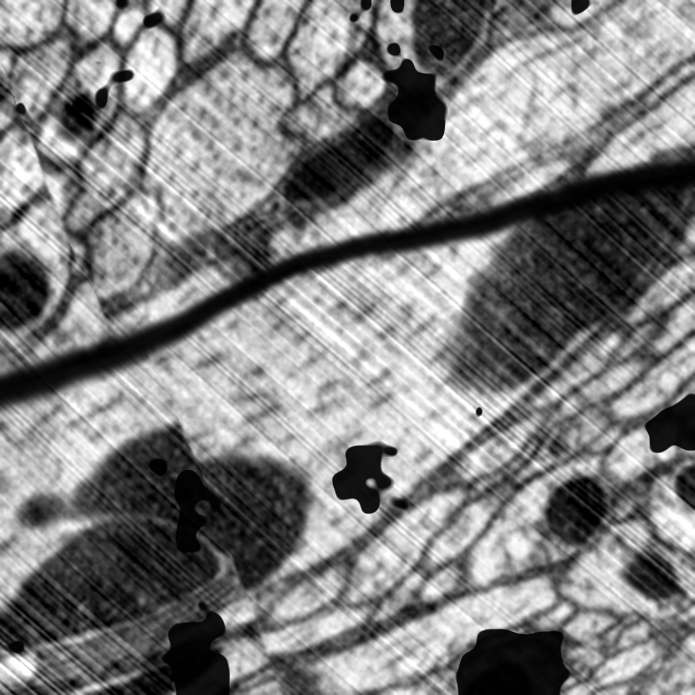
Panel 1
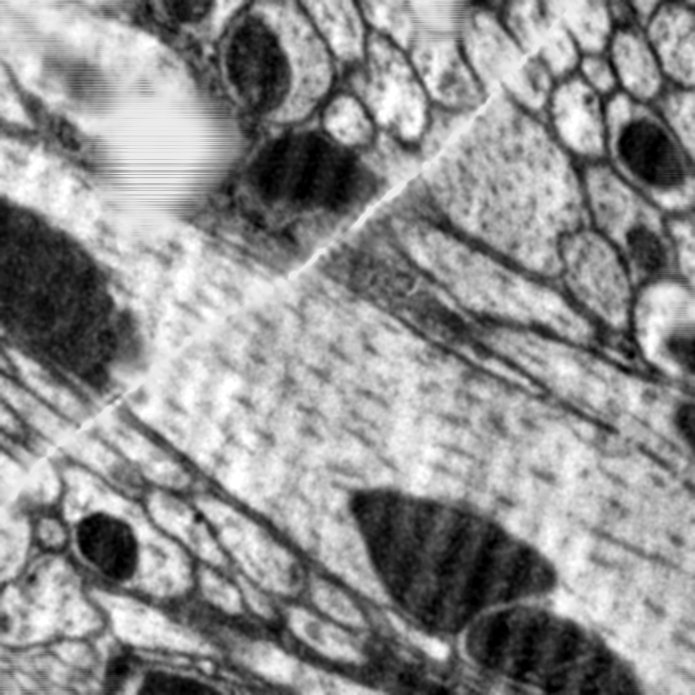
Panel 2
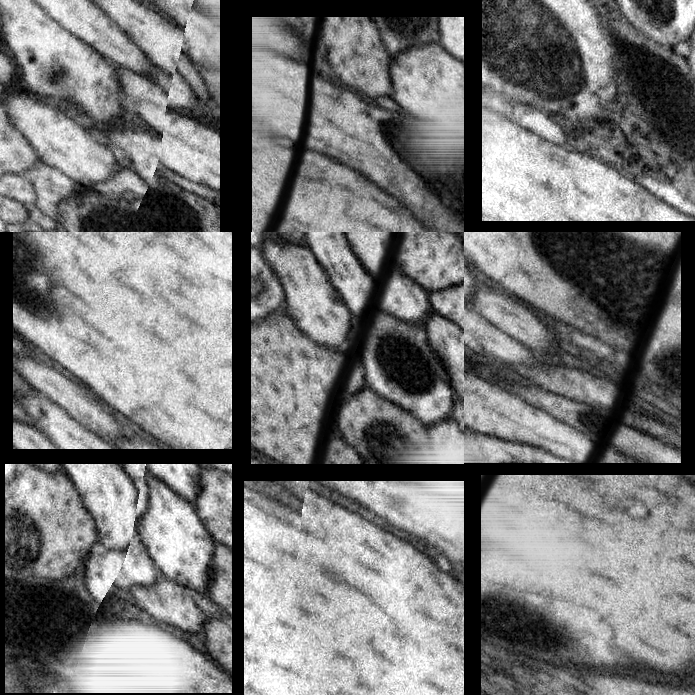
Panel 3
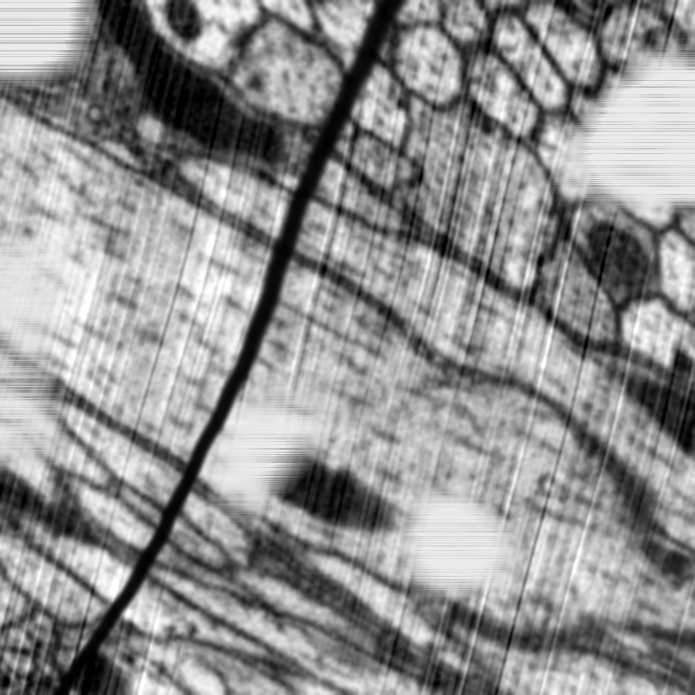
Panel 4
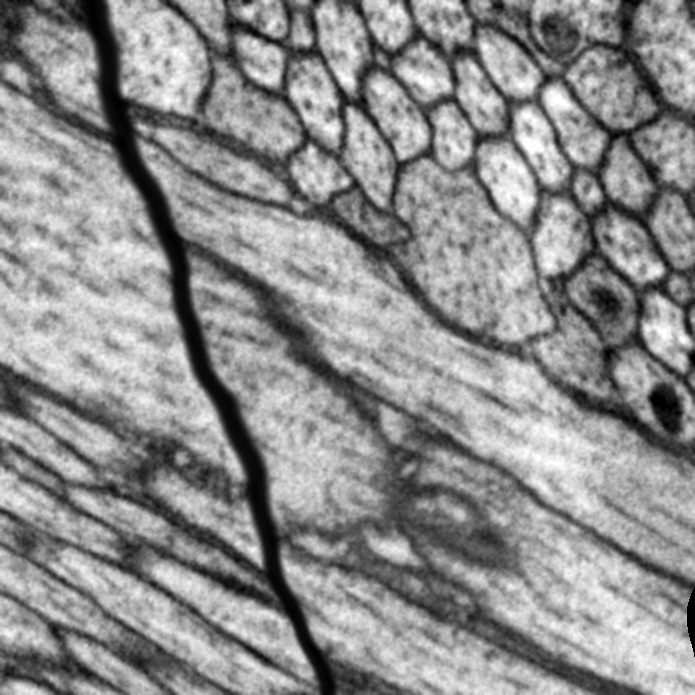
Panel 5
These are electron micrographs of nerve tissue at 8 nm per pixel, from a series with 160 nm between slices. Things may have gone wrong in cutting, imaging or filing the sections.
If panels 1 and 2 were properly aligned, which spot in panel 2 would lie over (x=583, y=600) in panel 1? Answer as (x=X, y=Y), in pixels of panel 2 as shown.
(x=112, y=632)

